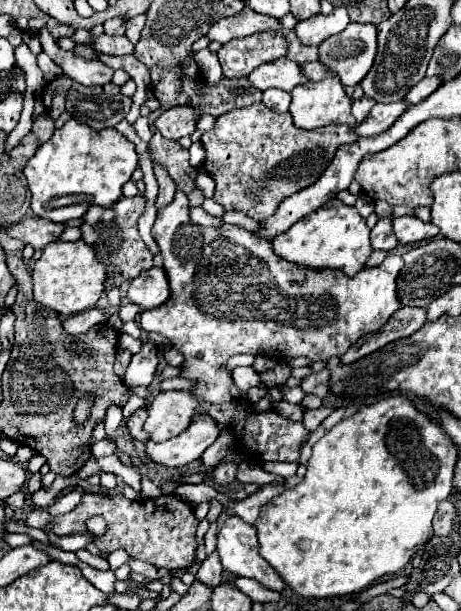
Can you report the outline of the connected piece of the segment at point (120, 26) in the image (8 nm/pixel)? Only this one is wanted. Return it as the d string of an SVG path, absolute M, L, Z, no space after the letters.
M108 19L104 25L104 33L108 35L124 35L126 33L126 21L124 19Z

